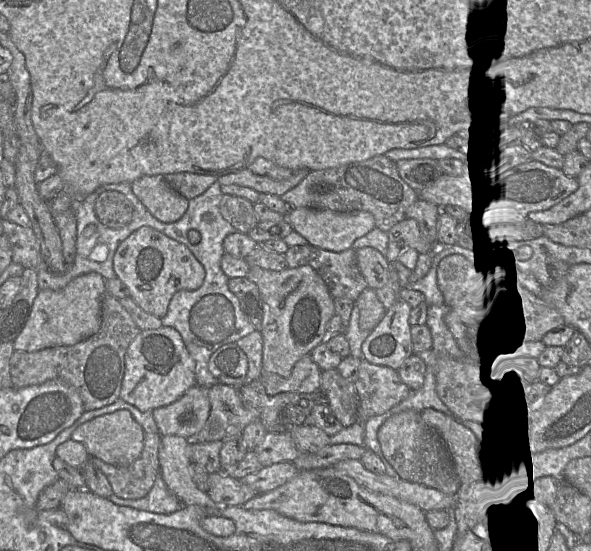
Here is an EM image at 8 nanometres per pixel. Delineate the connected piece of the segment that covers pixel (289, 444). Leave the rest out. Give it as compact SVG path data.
M267 432L254 452L263 467L276 463L293 462L301 454L290 433L274 432Z

